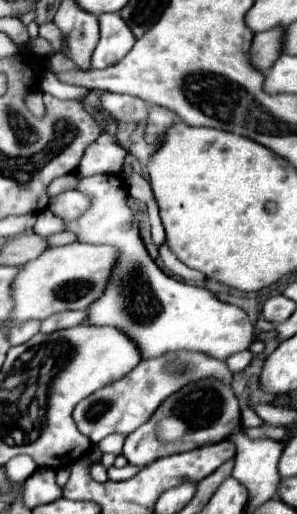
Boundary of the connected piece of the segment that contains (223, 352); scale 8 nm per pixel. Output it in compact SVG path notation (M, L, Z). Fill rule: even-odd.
M81 174L75 176L79 178L77 190L93 196L93 204L77 220L67 220L67 230L75 232L81 242L111 244L121 250L113 280L105 294L89 306L89 320L85 324L119 326L137 342L143 358L155 358L165 352L199 350L225 360L231 354L251 348L257 340L257 332L241 308L217 300L207 288L169 278L157 268L135 230L133 210L127 206L123 182L115 174L99 174L91 178L83 178Z

